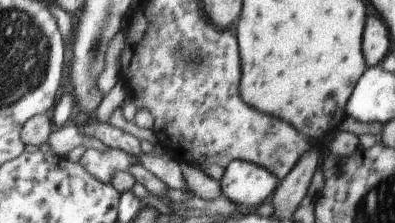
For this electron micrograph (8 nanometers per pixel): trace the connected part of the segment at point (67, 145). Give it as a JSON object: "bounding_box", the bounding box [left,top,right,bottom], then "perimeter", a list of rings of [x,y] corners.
{"bounding_box":[47,123,108,156],"perimeter":[[[73,123],[65,124],[63,127],[54,127],[47,143],[56,156],[63,156],[76,147],[83,147],[86,150],[96,149],[96,151],[108,149],[108,146],[96,137],[81,133]]]}

